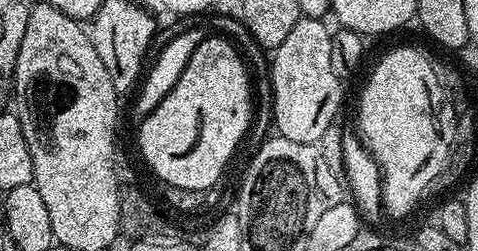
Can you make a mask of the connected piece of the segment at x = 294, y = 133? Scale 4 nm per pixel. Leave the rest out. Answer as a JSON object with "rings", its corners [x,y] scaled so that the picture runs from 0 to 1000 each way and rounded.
{"rings":[[[636,68],[611,108],[603,155],[586,171],[586,187],[571,199],[573,247],[565,259],[565,339],[573,351],[573,482],[582,494],[579,526],[588,542],[611,554],[619,570],[646,578],[672,566],[678,522],[701,494],[707,430],[715,418],[718,311],[695,283],[695,116],[682,104],[684,88],[669,68]]]}

